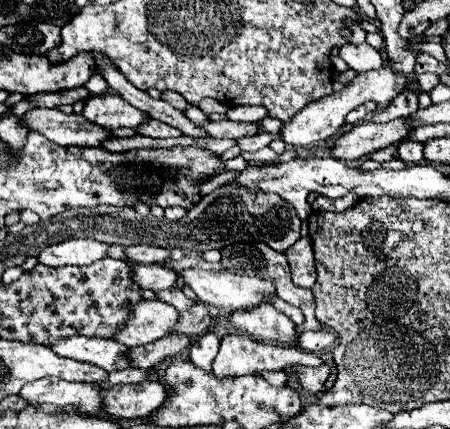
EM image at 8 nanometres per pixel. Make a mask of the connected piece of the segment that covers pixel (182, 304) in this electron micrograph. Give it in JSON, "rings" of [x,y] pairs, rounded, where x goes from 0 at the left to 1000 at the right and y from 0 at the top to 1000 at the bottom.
{"rings":[[[382,671],[382,676],[360,676],[360,681],[347,681],[351,699],[369,704],[369,709],[382,709],[387,718],[396,718],[396,727],[413,727],[431,704],[418,699],[400,671]]]}

